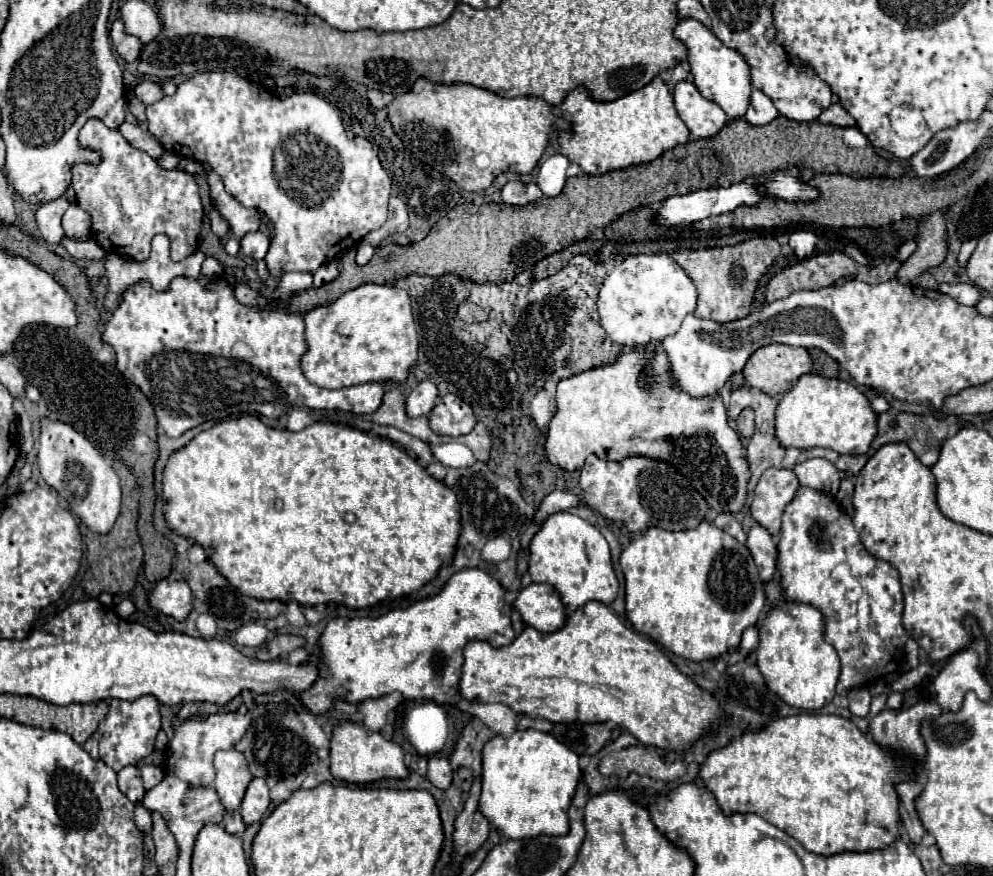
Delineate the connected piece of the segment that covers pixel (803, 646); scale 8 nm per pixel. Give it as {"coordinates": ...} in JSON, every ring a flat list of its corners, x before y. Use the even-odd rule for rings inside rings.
{"coordinates":[[783,602,773,606,759,626,757,666,769,684,769,690,781,696,789,706,801,710,819,710,835,696,839,680,839,656,823,640,825,620,821,610,803,602]]}

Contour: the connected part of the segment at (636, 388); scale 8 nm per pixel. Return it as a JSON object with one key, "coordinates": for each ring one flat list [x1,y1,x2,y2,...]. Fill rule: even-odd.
{"coordinates":[[649,342,643,348,623,352,613,364,603,364,561,380,557,384,557,412,549,424,545,448,549,462,565,470,581,468,589,454,615,462,623,462,625,458,633,456,667,462,687,478,687,482,707,500,715,512,739,512,747,498,745,486,749,480,749,466,743,458,739,434,727,424,727,412,721,394,693,398,683,392,677,386,677,376,673,374,669,358,659,342],[647,372,651,372,649,384,639,386,639,376]]}

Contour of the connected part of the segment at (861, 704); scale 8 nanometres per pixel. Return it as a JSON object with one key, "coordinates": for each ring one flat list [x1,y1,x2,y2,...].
{"coordinates":[[855,688,853,692,849,692,849,712,853,716,865,718,869,716,869,704,871,704,871,694,865,688]]}

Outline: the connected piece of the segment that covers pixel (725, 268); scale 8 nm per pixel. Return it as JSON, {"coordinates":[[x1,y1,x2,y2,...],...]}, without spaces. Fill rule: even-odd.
{"coordinates":[[771,236,753,237,743,244,727,248,707,250,681,250,673,254,673,260,691,276,697,286,697,318,709,318,715,322,741,320,751,312,751,302,759,278,767,272,779,254,779,244]]}

